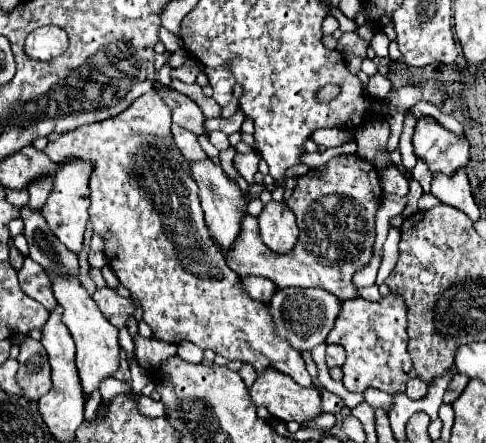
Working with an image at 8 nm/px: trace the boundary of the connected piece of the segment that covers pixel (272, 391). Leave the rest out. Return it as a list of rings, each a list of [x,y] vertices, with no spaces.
[[[266,368],[248,388],[254,406],[264,406],[268,412],[284,422],[304,422],[318,416],[320,394],[316,388],[302,388],[288,374]]]

